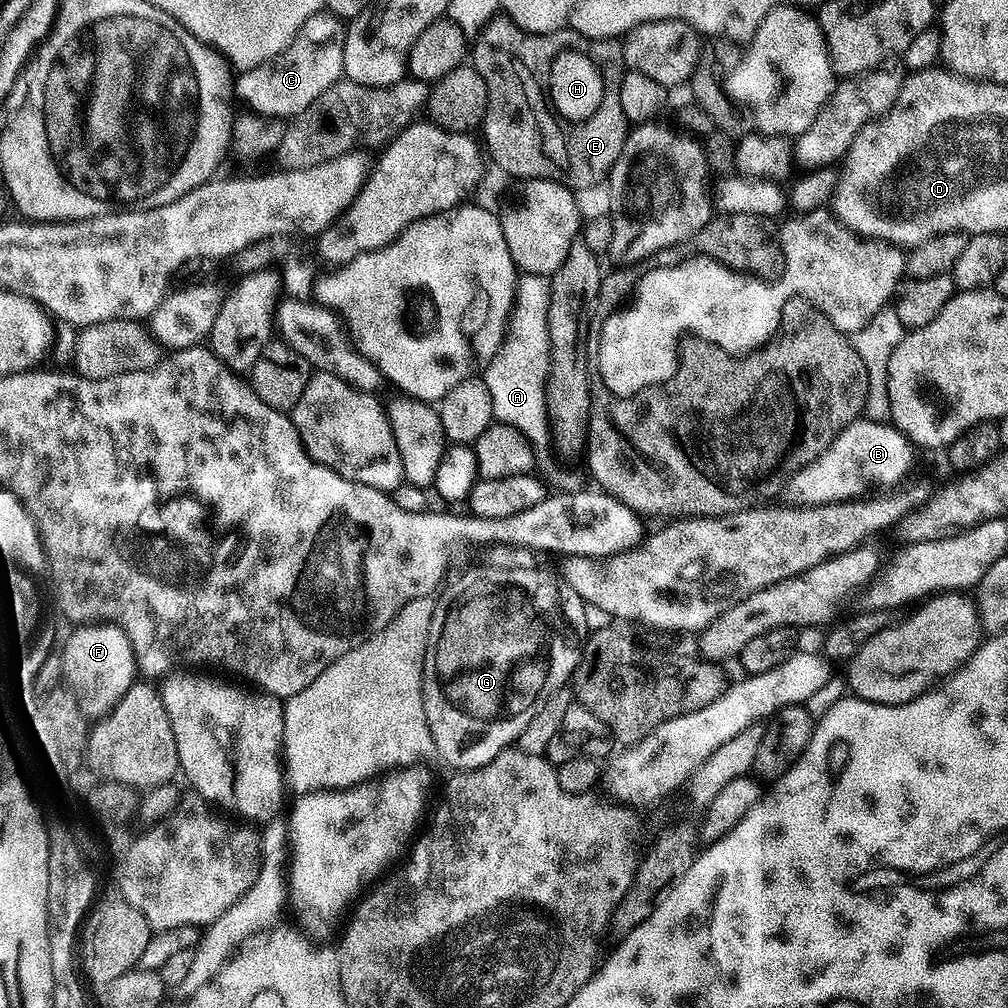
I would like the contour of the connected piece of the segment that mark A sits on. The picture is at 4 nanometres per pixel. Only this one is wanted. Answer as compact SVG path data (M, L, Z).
M521 275L516 282L516 300L500 349L489 364L483 365L482 379L490 390L492 414L499 423L517 428L534 446L548 444L548 408L544 405L544 387L550 370L550 310L551 279L547 276Z

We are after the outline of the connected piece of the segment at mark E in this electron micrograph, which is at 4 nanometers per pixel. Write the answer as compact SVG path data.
M600 42L595 45L594 56L597 61L603 62L604 97L598 110L594 111L589 120L585 120L585 126L576 130L572 138L572 189L592 188L596 183L607 177L608 171L618 162L618 154L622 154L622 146L626 142L630 125L626 114L622 114L622 102L620 101L620 78L626 71L624 63L624 49L616 42Z

